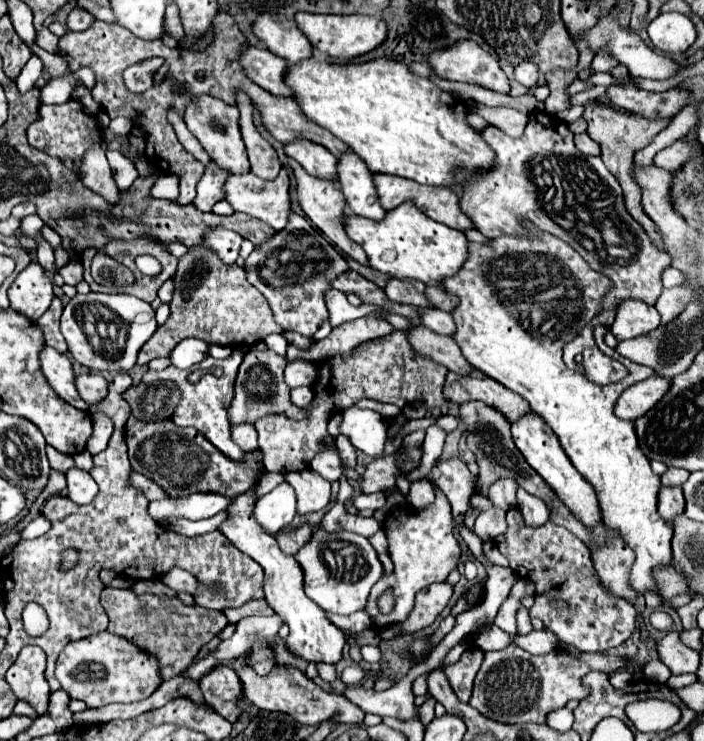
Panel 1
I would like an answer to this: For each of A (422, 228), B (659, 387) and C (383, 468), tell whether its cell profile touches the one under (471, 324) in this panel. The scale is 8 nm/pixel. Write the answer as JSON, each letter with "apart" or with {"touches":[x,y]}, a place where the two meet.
{"A":{"touches":[461,267]},"B":{"touches":[619,396]},"C":"apart"}

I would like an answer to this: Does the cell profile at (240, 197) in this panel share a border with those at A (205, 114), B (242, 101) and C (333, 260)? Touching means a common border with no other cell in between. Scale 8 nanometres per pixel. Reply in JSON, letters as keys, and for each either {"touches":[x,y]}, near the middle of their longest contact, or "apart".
{"A":{"touches":[240,174]},"B":{"touches":[264,178]},"C":{"touches":[286,223]}}

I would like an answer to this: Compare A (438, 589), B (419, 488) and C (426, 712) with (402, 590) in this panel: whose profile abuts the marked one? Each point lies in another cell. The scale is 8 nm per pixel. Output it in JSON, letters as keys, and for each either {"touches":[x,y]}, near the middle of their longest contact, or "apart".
{"A":{"touches":[415,595]},"B":{"touches":[424,506]},"C":"apart"}

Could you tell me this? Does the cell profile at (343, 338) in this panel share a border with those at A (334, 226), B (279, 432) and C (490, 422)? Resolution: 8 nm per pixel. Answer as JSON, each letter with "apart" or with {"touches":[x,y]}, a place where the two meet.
{"A":"apart","B":{"touches":[355,347]},"C":"apart"}

